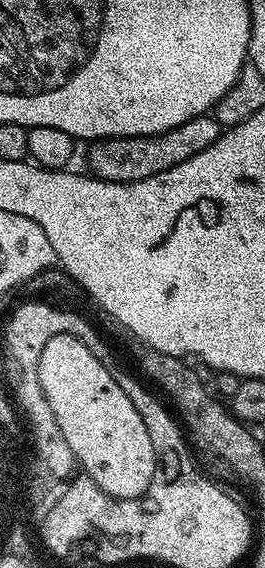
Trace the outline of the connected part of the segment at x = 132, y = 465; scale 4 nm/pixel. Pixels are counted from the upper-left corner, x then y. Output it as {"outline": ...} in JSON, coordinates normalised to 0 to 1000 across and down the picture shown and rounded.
{"outline":[[[223,588],[192,595],[192,602],[162,609],[162,623],[147,623],[147,673],[208,729],[208,743],[279,796],[287,815],[313,826],[317,836],[340,838],[404,871],[438,879],[502,880],[543,873],[585,835],[585,794],[570,789],[566,766],[555,764],[555,750],[525,722],[509,722],[494,701],[479,701],[464,680],[434,673],[404,644],[389,644],[389,637],[374,637],[374,630],[358,630],[358,623],[343,623],[343,616],[298,602],[298,595]]]}

